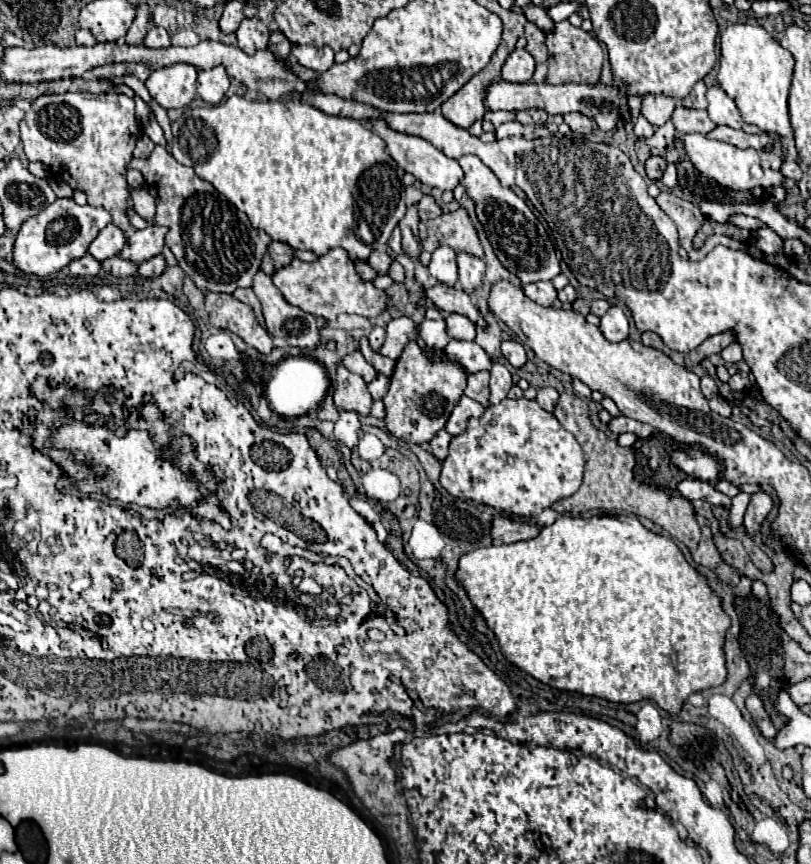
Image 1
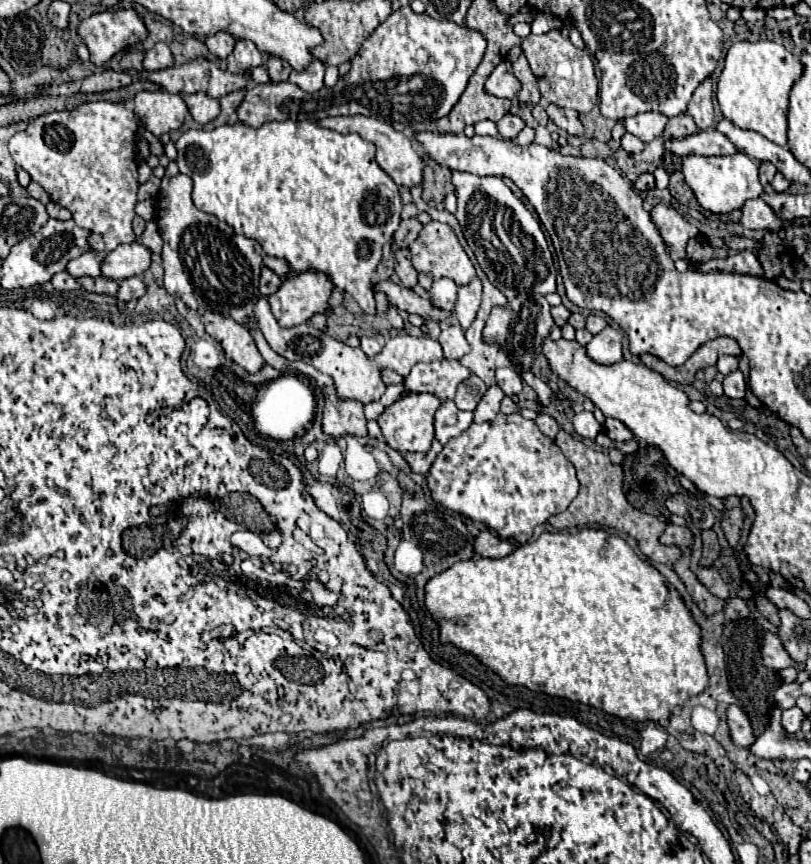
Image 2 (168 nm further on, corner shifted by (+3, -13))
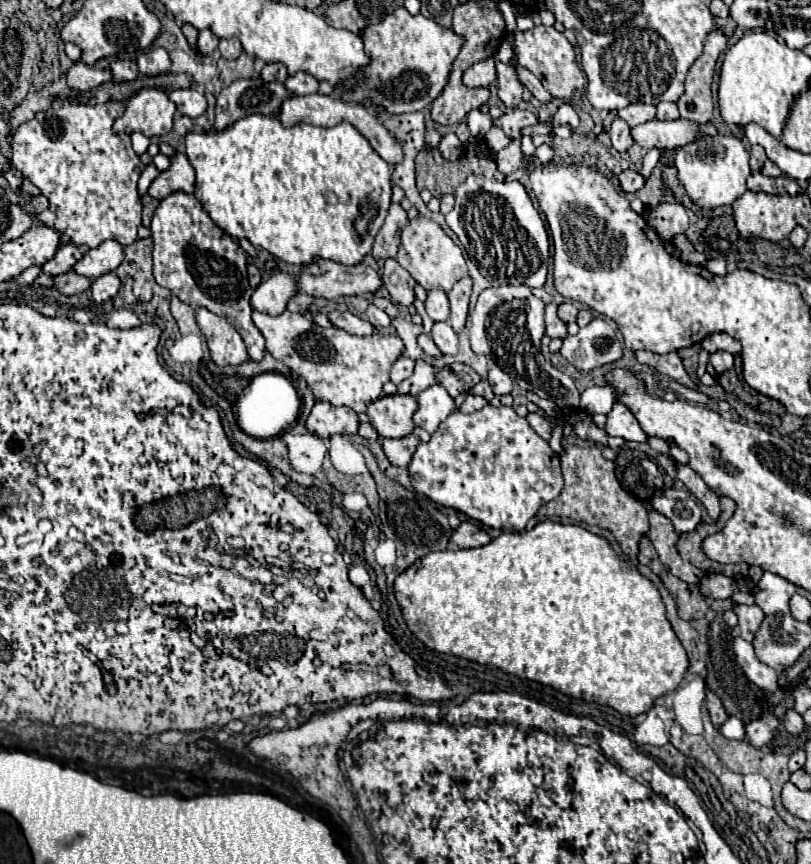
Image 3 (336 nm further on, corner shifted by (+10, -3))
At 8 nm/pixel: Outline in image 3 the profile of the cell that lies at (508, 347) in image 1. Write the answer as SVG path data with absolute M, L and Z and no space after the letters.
M492 367L490 369L488 383L490 383L494 395L508 395L508 393L512 393L512 381L500 367Z

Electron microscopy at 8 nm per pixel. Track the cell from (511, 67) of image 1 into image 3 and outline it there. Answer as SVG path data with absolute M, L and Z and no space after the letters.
M492 57L470 65L462 75L462 83L466 87L488 87L494 79L496 79L496 67Z

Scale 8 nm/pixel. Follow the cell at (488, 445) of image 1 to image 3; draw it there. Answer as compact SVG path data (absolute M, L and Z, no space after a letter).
M486 405L486 407L482 407L480 411L476 411L476 413L472 413L472 415L464 415L464 413L460 413L460 411L450 413L450 415L446 417L446 421L442 421L440 427L436 429L436 433L430 437L430 441L416 447L416 453L412 455L412 461L410 461L410 465L408 465L408 475L410 475L412 487L414 487L418 493L424 493L428 499L436 501L438 505L456 509L456 511L464 513L466 517L470 517L470 519L474 519L474 521L478 521L478 523L482 523L482 525L486 525L486 527L500 529L500 531L522 531L522 529L526 527L528 519L534 517L536 511L538 511L544 503L552 501L552 499L560 493L560 489L562 489L562 485L564 485L564 483L562 483L562 477L560 477L560 457L550 449L550 445L548 445L540 435L536 435L536 431L528 425L528 421L526 421L524 417L518 417L512 407L492 407L492 405Z

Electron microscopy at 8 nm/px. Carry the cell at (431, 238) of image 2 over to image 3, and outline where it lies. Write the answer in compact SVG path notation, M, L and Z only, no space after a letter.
M416 217L412 219L404 231L402 231L402 243L396 255L396 261L426 289L442 289L448 293L456 281L468 275L466 261L462 257L460 247L440 229L438 223L426 219L426 217Z

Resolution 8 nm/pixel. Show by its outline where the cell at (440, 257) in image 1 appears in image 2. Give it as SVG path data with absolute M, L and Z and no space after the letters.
M447 277L435 279L433 287L429 289L429 295L437 307L451 311L457 301L457 285L453 279L447 279Z

